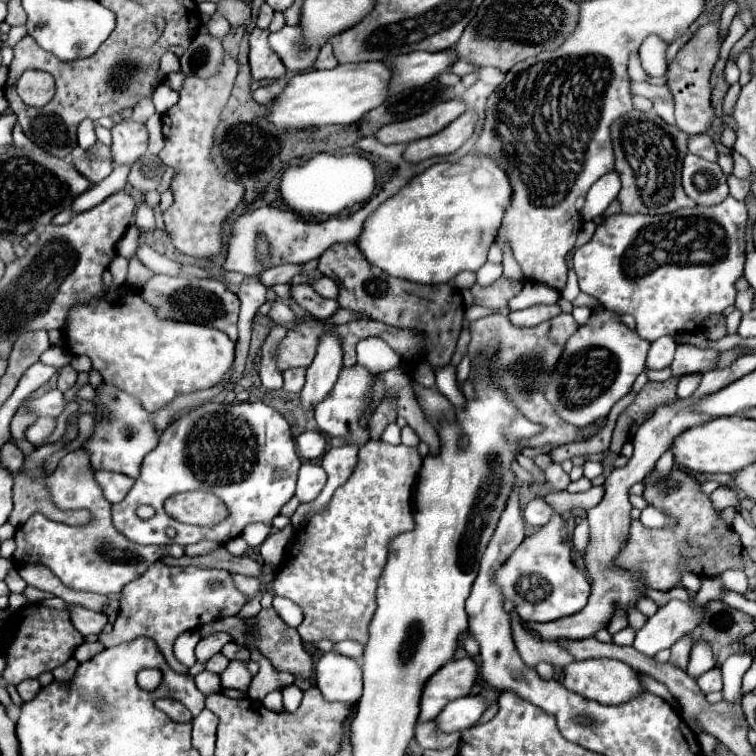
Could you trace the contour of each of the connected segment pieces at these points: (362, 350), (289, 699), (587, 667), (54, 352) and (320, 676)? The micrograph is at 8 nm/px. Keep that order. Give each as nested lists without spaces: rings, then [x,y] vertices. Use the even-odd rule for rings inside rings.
[[[369,336],[357,344],[357,364],[365,366],[371,374],[387,372],[399,362],[401,358],[377,336]]]
[[[291,684],[291,686],[283,688],[281,694],[283,694],[283,706],[285,706],[285,710],[287,712],[295,712],[299,708],[299,704],[301,704],[303,692],[295,684]]]
[[[609,658],[581,660],[581,662],[573,662],[573,664],[565,666],[563,670],[565,670],[565,678],[561,684],[565,688],[579,692],[581,696],[595,700],[599,704],[623,704],[623,702],[629,702],[631,698],[635,698],[637,694],[645,692],[645,688],[641,686],[639,674],[621,660],[609,660]]]
[[[50,347],[41,356],[41,362],[45,362],[47,365],[55,366],[55,368],[61,368],[65,364],[69,364],[72,360],[72,356],[68,355],[60,347]]]
[[[327,652],[315,666],[317,686],[329,702],[357,704],[361,698],[361,666],[353,658]]]

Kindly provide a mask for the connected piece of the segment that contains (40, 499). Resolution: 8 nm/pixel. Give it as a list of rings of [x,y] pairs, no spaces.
[[[61,442],[45,444],[45,446],[35,448],[35,452],[33,452],[33,454],[29,454],[29,456],[25,458],[23,468],[21,468],[19,472],[15,472],[15,474],[13,474],[13,478],[15,478],[15,486],[13,486],[13,502],[15,502],[15,508],[13,508],[11,516],[9,516],[9,522],[11,522],[15,528],[19,528],[19,526],[21,526],[21,524],[31,516],[31,514],[35,514],[35,512],[41,512],[41,514],[49,516],[51,520],[65,522],[65,524],[85,524],[85,522],[89,522],[89,520],[91,520],[91,514],[89,514],[87,510],[71,510],[71,512],[57,510],[57,508],[53,506],[53,502],[51,502],[51,496],[49,496],[47,486],[45,486],[45,484],[43,484],[43,480],[39,478],[39,476],[45,476],[45,470],[41,468],[43,460],[45,460],[45,458],[49,458],[49,456],[51,456],[53,452],[57,452],[59,448],[63,448],[63,444],[61,444]]]

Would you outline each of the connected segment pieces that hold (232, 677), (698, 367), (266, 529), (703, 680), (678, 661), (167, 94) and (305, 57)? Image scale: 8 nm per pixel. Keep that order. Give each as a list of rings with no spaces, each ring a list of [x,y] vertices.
[[[229,662],[229,666],[219,674],[221,678],[221,688],[237,688],[237,690],[247,690],[251,684],[251,674],[247,670],[247,662]]]
[[[679,342],[675,350],[675,358],[671,362],[673,376],[687,376],[687,374],[703,374],[717,366],[719,352],[717,350],[703,350],[687,342]]]
[[[254,523],[248,525],[243,532],[241,537],[247,542],[250,548],[260,546],[265,539],[269,536],[271,527],[263,523]]]
[[[713,668],[705,674],[701,674],[697,680],[697,686],[701,686],[701,692],[717,692],[723,690],[723,682],[721,682],[721,670]]]
[[[686,634],[671,647],[669,662],[686,670],[692,648],[691,635]]]
[[[159,84],[153,92],[153,104],[157,114],[165,114],[165,110],[169,110],[177,100],[179,100],[179,92],[169,88],[167,84]]]
[[[283,26],[281,30],[271,32],[269,46],[279,54],[283,64],[293,72],[301,72],[309,68],[315,62],[317,52],[319,52],[319,48],[305,48],[301,44],[299,26]]]

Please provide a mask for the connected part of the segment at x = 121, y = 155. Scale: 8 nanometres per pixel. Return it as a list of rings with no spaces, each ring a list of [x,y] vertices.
[[[123,120],[111,128],[113,132],[113,162],[133,164],[147,150],[147,126],[133,120]]]

